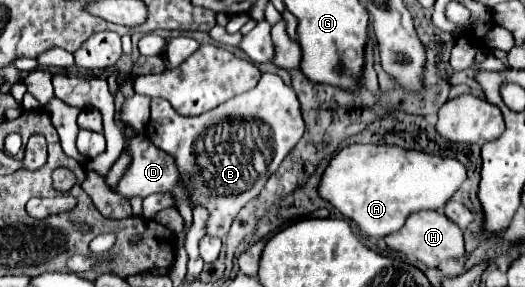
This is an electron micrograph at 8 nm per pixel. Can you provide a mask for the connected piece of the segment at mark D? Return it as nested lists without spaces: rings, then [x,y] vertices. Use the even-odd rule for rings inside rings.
[[[138,135],[134,139],[126,139],[126,149],[132,153],[134,161],[128,169],[128,173],[120,179],[118,187],[114,189],[116,193],[124,195],[126,199],[140,195],[140,197],[148,197],[152,193],[170,193],[176,201],[176,209],[180,211],[180,215],[186,221],[186,227],[192,225],[192,213],[188,213],[188,201],[190,201],[190,189],[186,189],[182,185],[182,177],[180,171],[176,169],[176,161],[172,161],[172,157],[164,151],[160,151],[156,145],[152,145],[150,139],[146,139],[144,135]]]

